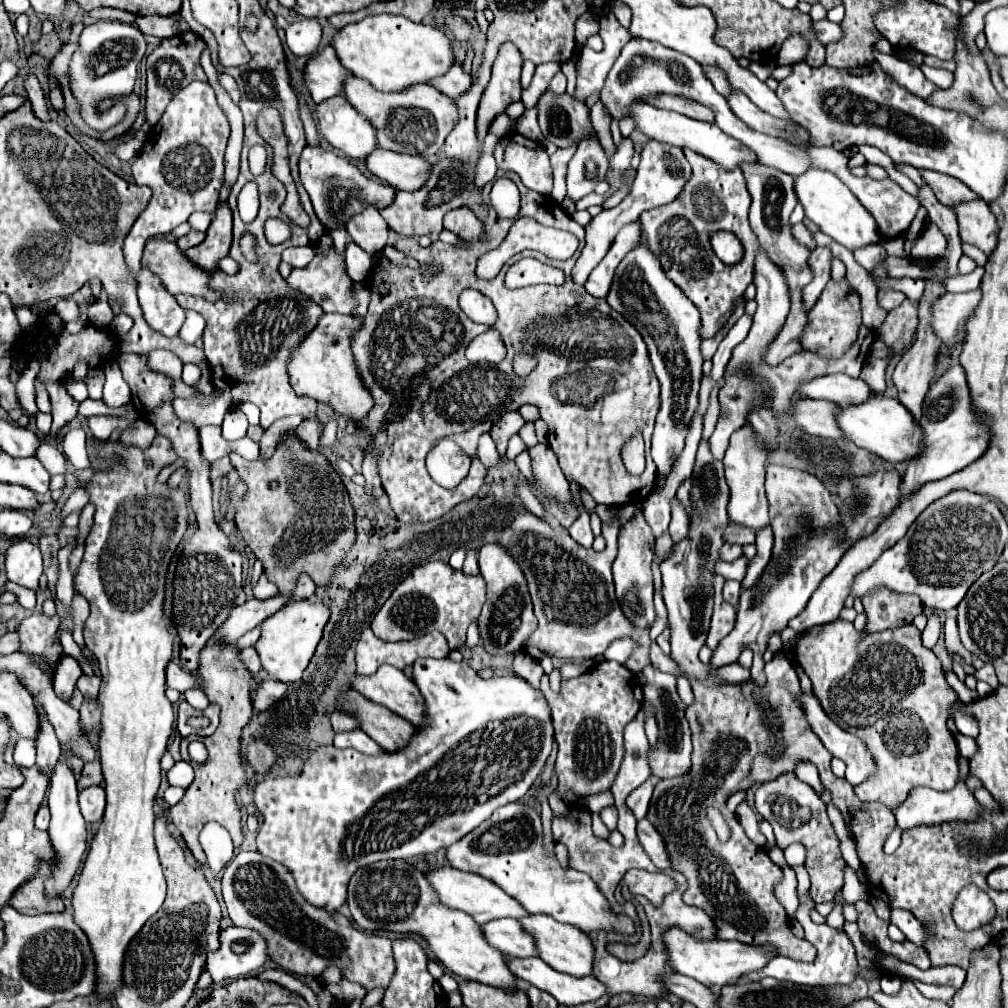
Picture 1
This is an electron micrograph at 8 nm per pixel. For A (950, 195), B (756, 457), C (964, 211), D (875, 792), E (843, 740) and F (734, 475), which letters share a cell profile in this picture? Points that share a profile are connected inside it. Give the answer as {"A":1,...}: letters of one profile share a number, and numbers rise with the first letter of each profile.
{"A":1,"B":2,"C":3,"D":4,"E":5,"F":2}

